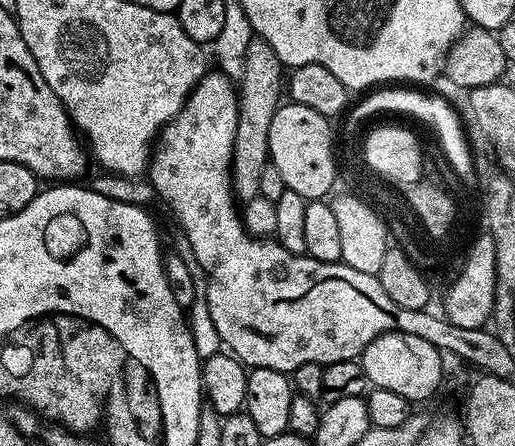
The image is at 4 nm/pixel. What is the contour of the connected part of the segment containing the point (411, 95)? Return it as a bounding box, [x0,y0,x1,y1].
[348,86,478,188]

